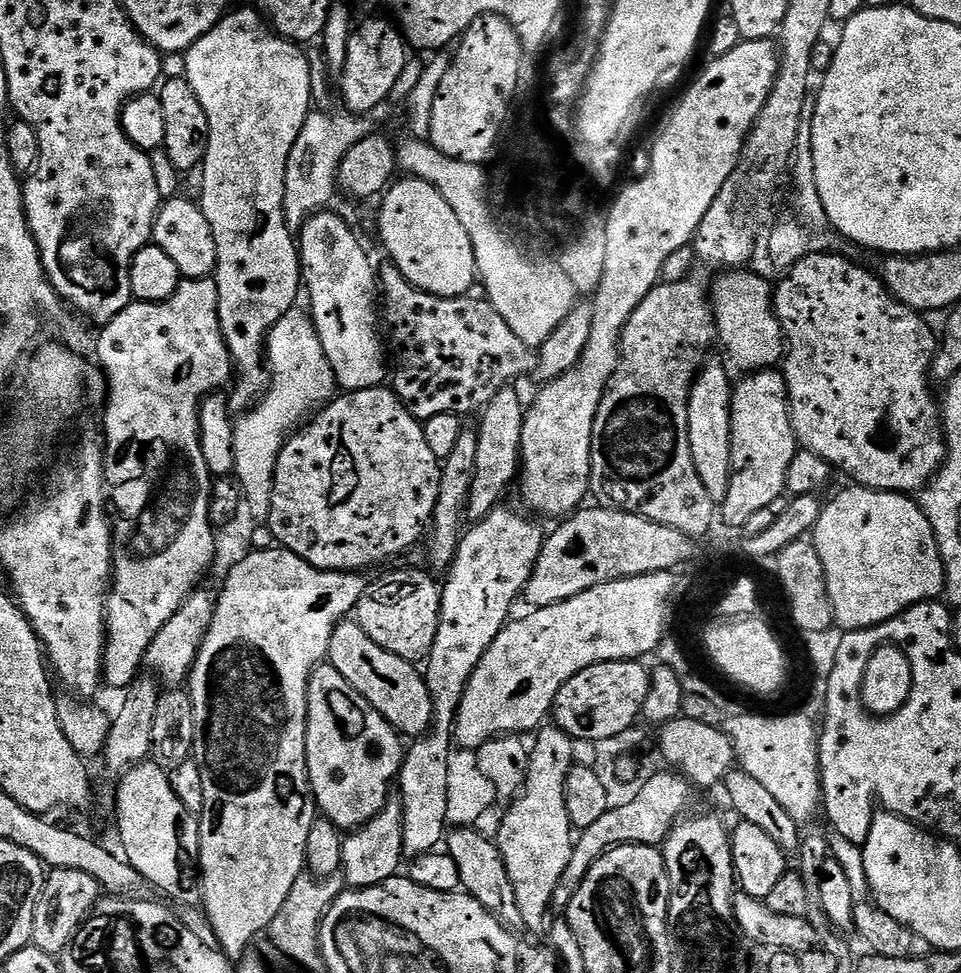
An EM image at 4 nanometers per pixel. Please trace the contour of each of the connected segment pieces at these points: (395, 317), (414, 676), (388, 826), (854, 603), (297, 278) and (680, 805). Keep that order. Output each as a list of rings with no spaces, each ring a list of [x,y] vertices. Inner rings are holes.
[[[386,260],[383,263],[378,268],[378,282],[382,297],[382,318],[387,333],[388,330],[390,332],[390,354],[391,357],[392,354],[394,356],[392,388],[408,412],[417,420],[423,422],[440,413],[465,414],[472,407],[479,409],[491,399],[489,389],[493,387],[492,382],[497,377],[499,383],[506,384],[527,370],[530,348],[510,330],[498,310],[486,298],[474,298],[471,295],[430,295],[409,283],[391,261]]]
[[[349,618],[336,627],[326,660],[374,710],[378,710],[378,714],[387,718],[397,733],[415,738],[423,736],[432,727],[432,699],[421,669],[413,661],[398,658],[398,654],[390,654],[390,650],[378,646],[355,619]]]
[[[389,797],[383,810],[377,816],[370,818],[370,822],[366,822],[361,828],[349,831],[343,837],[340,872],[349,889],[378,886],[382,882],[391,880],[401,871],[400,860],[405,859],[404,847],[402,846],[403,813],[399,797]]]
[[[851,486],[840,492],[820,510],[820,517],[810,533],[812,545],[822,558],[826,586],[832,603],[835,627],[844,632],[873,628],[900,615],[924,600],[937,599],[945,591],[944,563],[938,542],[926,514],[911,495],[903,492],[879,492],[877,488]]]
[[[229,11],[221,16],[213,28],[202,38],[198,38],[186,53],[186,77],[189,86],[198,94],[198,102],[202,102],[202,110],[206,110],[206,122],[208,123],[208,145],[204,155],[202,173],[204,177],[200,180],[200,196],[198,203],[200,209],[206,214],[206,222],[210,222],[210,230],[214,230],[214,246],[218,250],[216,259],[216,271],[214,279],[218,286],[218,318],[220,329],[224,335],[224,341],[228,352],[232,356],[234,365],[234,383],[231,385],[232,392],[228,396],[228,407],[233,413],[243,414],[264,395],[265,387],[270,379],[266,367],[266,337],[269,328],[272,328],[285,316],[287,312],[297,307],[296,295],[302,292],[302,273],[300,270],[300,254],[297,241],[293,232],[288,228],[284,217],[284,199],[286,198],[286,162],[290,162],[290,150],[294,150],[294,142],[298,138],[298,130],[302,130],[302,122],[306,122],[312,104],[312,68],[304,57],[304,52],[299,43],[285,40],[277,34],[266,23],[259,11],[235,12]]]
[[[672,770],[664,771],[668,772],[660,772],[650,777],[632,800],[618,808],[616,806],[609,807],[606,814],[579,833],[570,864],[566,866],[566,870],[560,878],[560,885],[553,892],[552,904],[555,909],[557,907],[560,910],[567,909],[576,889],[591,870],[591,866],[609,848],[619,844],[646,844],[655,847],[667,839],[672,826],[685,813],[683,811],[690,802],[694,788],[691,781],[685,779],[681,774]]]

